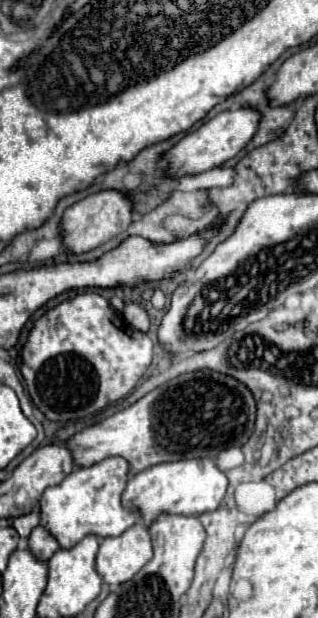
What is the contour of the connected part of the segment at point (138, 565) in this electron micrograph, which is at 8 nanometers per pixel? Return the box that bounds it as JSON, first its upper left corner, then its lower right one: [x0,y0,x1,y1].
[95,522,153,584]

